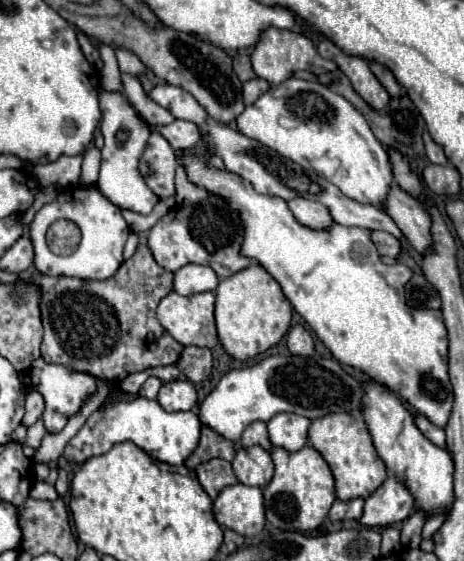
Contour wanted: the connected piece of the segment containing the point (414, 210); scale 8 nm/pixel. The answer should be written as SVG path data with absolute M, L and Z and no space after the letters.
M391 184L387 200L383 202L383 210L395 220L395 224L401 228L401 232L417 252L423 252L431 244L429 214L423 210L419 200L409 196L397 184Z

